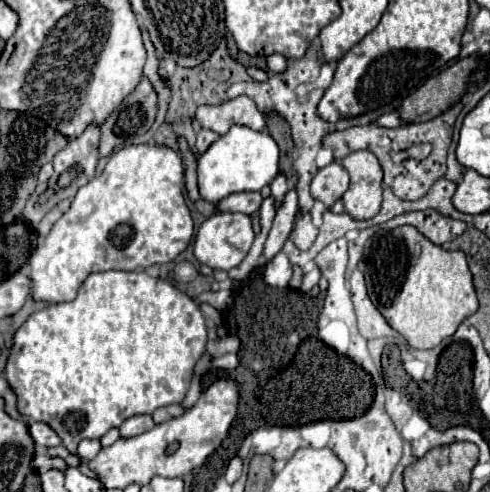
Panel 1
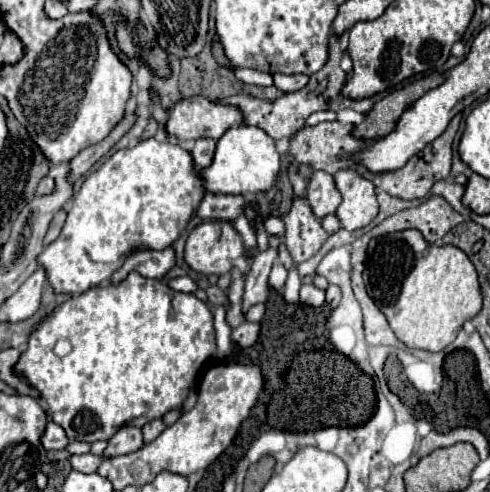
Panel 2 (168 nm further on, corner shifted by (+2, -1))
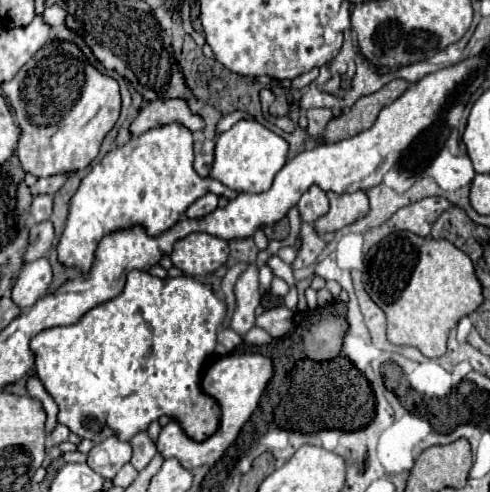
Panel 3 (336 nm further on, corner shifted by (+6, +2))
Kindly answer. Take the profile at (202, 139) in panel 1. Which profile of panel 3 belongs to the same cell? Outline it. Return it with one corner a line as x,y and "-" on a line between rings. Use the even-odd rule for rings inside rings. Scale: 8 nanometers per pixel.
209,139
195,141
195,171
201,177
207,177
209,171
211,171
211,165
213,165
213,149
215,149
215,143
209,141

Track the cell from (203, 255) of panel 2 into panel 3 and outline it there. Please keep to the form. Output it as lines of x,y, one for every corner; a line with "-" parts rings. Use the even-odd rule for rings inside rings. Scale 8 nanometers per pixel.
191,233
175,243
171,261
177,269
191,277
205,277
225,265
229,257
229,243
209,233

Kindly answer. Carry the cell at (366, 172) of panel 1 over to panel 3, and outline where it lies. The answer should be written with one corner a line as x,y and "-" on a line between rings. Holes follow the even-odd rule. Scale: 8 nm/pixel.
333,191
327,193
331,201
331,209
327,215
315,221
315,229
319,235
327,231
339,231
359,219
363,219
369,213
369,197
365,191
355,191
355,193
343,193
337,195

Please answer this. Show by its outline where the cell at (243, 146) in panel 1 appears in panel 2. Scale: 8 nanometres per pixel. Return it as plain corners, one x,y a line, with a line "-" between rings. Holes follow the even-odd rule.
231,126
217,142
215,158
209,168
201,170
205,178
205,188
213,194
243,194
251,196
269,190
279,174
281,156
277,152
275,140
257,126

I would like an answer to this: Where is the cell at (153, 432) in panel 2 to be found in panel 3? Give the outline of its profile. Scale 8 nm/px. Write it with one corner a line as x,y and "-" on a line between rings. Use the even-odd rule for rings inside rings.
141,431
137,433
133,439
131,439
131,447
133,447
133,457
131,457
131,465
141,471
149,465
149,461
153,459
153,455
157,453
155,449
155,443
153,439
147,435
147,431

